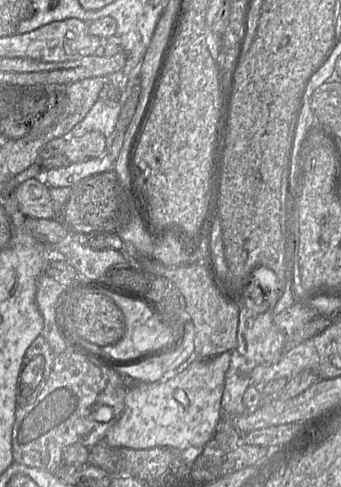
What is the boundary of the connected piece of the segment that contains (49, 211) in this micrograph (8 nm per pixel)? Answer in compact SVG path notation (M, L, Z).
M42 177L28 179L20 184L14 191L14 198L26 217L53 219L56 204L50 196L49 186Z

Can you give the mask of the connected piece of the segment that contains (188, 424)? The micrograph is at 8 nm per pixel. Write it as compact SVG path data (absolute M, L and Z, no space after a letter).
M226 351L212 358L196 358L181 373L158 382L131 385L121 417L102 442L114 449L203 448L223 419L224 376L234 361L234 352Z

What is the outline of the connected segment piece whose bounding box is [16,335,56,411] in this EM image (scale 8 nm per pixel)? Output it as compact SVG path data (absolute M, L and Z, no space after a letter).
M41 335L27 349L16 387L16 411L32 404L45 386L56 355Z

